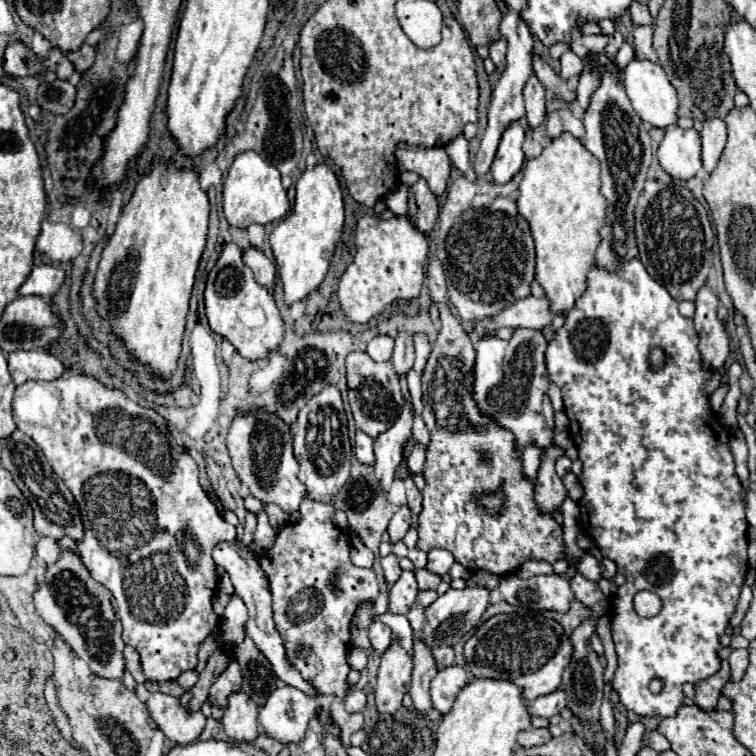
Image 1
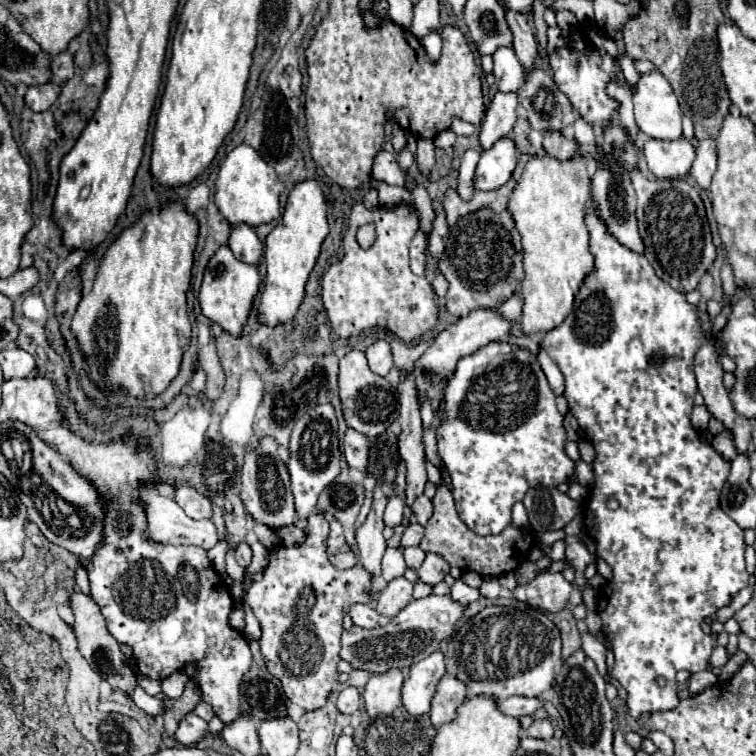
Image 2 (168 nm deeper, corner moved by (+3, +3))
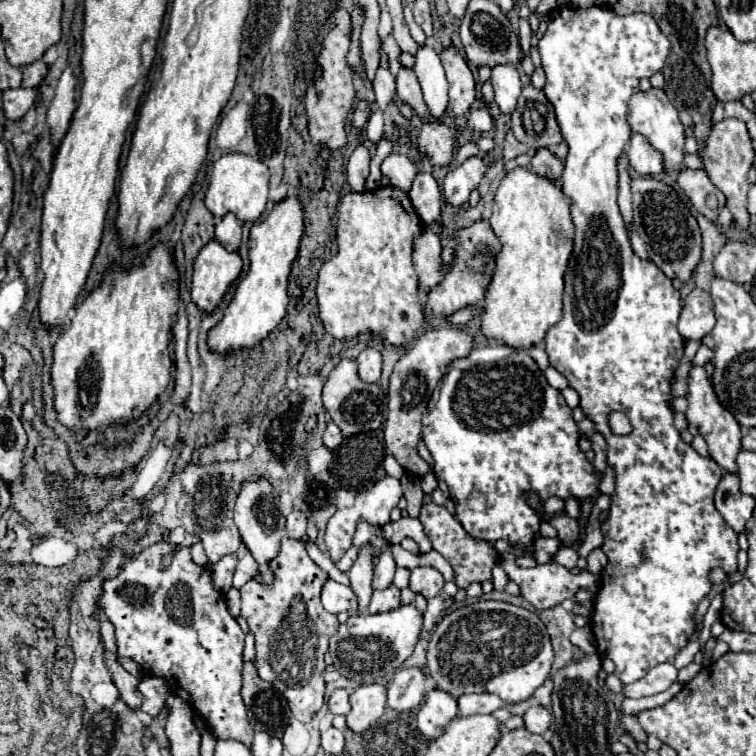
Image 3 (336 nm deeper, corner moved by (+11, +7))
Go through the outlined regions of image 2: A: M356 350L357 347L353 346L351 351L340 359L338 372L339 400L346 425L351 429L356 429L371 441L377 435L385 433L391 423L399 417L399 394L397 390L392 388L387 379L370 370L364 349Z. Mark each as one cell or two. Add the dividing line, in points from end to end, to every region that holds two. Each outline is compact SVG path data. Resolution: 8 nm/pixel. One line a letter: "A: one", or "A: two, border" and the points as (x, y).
A: one

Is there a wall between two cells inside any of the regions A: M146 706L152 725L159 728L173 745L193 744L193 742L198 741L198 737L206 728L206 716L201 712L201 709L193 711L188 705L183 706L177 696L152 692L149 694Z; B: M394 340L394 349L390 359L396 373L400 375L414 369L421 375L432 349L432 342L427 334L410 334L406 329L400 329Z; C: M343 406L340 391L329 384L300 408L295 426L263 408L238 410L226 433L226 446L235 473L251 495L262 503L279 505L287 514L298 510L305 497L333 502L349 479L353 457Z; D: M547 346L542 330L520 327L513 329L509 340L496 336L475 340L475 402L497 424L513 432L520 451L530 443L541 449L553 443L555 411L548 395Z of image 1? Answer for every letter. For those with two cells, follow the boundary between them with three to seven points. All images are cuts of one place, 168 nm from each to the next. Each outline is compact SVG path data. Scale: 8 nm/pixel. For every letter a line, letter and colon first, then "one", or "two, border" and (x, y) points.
A: one
B: two, border (414, 334), (413, 351), (413, 368)
C: two, border (294, 426), (292, 428), (292, 451), (298, 465), (297, 477), (306, 489), (307, 496)
D: one

